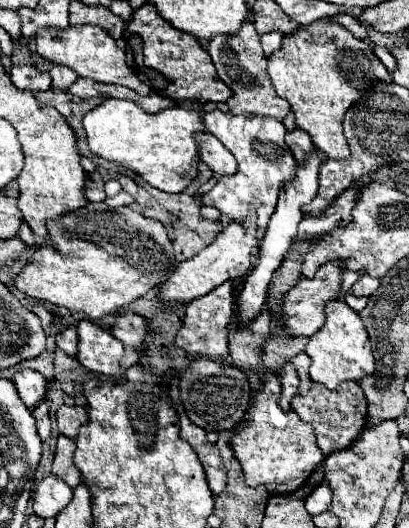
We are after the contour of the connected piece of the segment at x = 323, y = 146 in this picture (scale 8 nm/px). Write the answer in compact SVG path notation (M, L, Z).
M319 19L285 37L283 47L269 57L269 77L277 95L291 103L297 129L307 131L327 159L343 161L351 157L343 135L343 115L373 83L389 81L389 71L367 41L355 39L345 27L329 19Z

